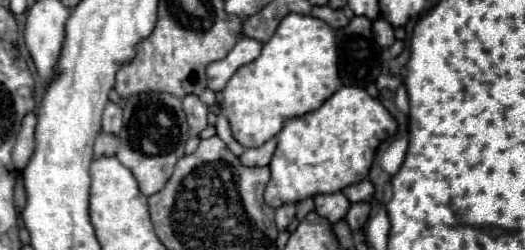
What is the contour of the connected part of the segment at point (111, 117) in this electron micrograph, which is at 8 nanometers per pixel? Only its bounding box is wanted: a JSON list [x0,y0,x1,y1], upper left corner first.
[102,102,122,136]

